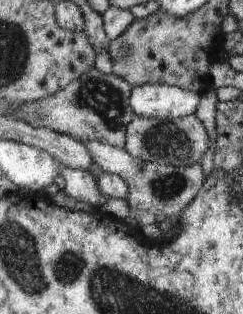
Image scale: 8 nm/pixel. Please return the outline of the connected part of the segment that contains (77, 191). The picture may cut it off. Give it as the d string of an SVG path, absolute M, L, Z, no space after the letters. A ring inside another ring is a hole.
M65 166L61 176L65 180L64 191L67 191L73 199L91 203L98 209L105 203L105 196L99 189L97 174L94 171L75 170Z

